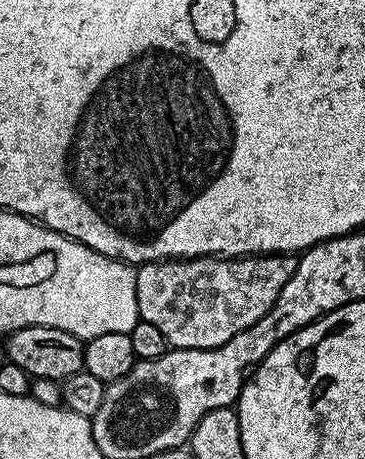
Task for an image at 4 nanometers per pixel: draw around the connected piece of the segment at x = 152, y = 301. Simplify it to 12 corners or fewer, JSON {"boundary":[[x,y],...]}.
{"boundary":[[292,255],[136,269],[140,320],[173,349],[258,323]]}

